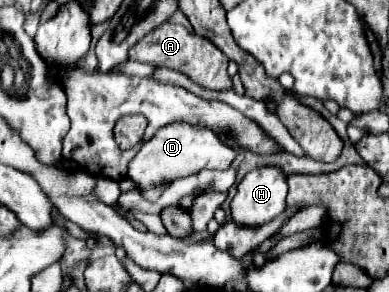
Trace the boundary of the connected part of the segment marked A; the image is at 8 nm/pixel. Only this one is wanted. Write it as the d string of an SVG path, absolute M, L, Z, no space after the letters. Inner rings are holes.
M173 23L159 25L157 29L147 33L141 41L137 41L129 49L129 59L140 63L153 63L153 65L159 65L159 67L175 69L175 71L187 75L197 85L207 87L207 89L215 89L215 91L231 89L231 79L227 75L229 59L211 41L207 41L205 37L199 37L195 33L189 33L181 25L173 25Z

